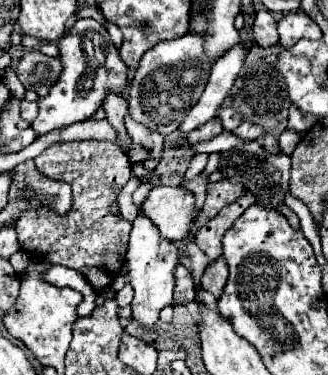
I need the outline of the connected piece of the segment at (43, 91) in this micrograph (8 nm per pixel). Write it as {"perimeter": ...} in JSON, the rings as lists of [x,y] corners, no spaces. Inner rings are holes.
{"perimeter":[[[27,52],[19,66],[17,66],[17,76],[21,84],[27,90],[33,90],[39,94],[39,98],[45,98],[55,80],[59,80],[59,74],[63,72],[63,64],[59,56],[51,58],[41,52]]]}

